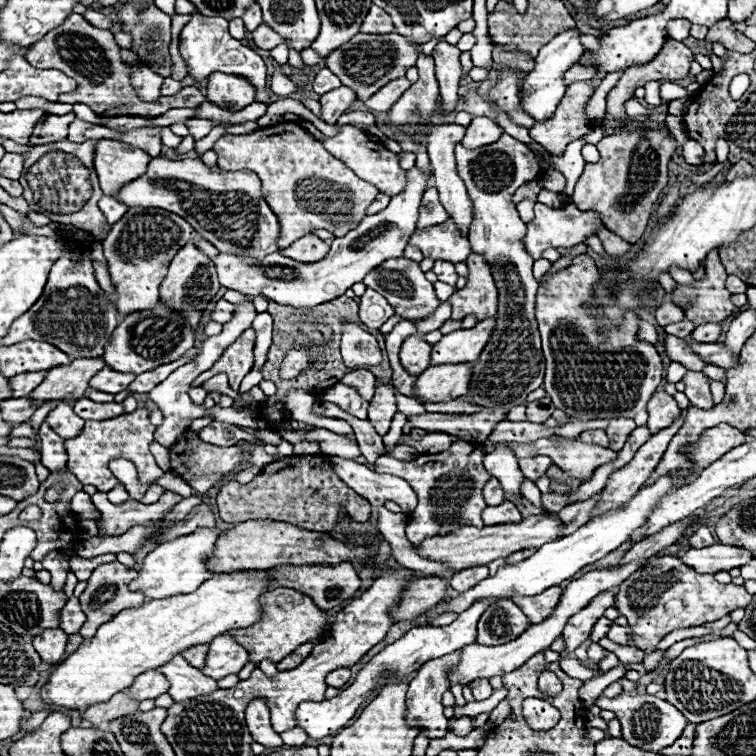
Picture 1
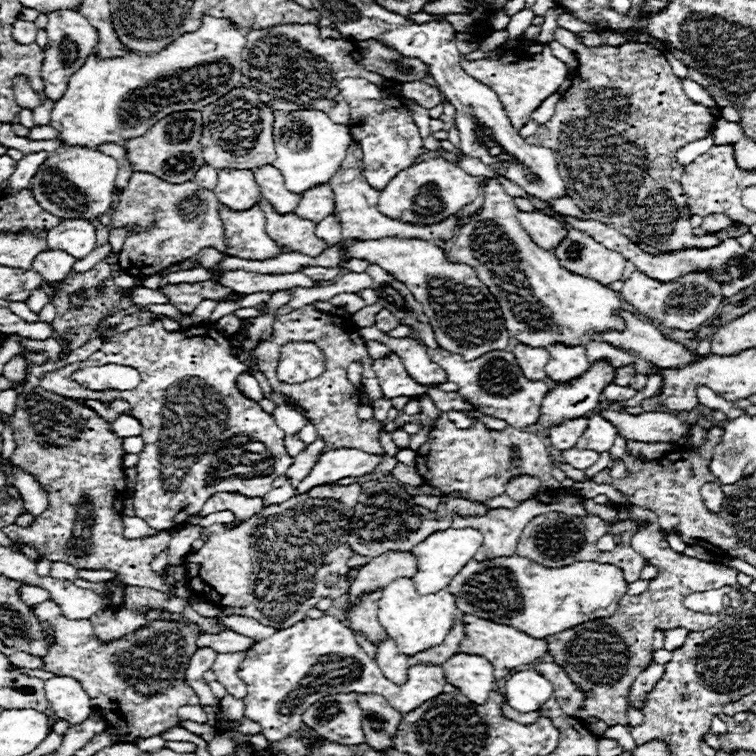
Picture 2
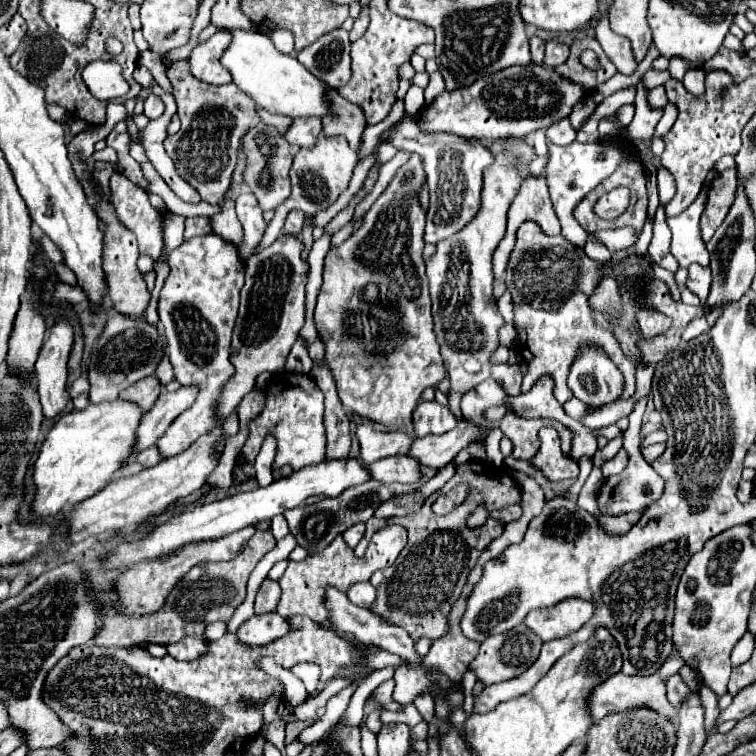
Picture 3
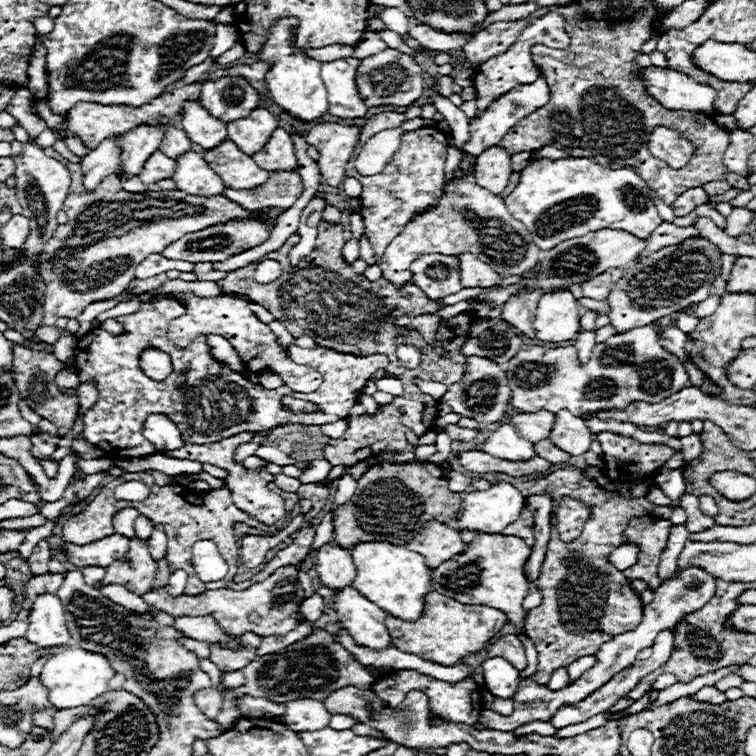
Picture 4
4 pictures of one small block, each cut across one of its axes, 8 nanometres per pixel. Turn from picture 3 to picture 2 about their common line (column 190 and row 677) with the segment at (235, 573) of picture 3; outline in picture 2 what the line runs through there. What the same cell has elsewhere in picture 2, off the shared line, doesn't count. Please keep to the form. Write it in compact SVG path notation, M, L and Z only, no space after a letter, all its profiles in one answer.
M631 505L630 518L639 521L638 532L633 535L631 545L633 549L646 558L648 564L656 564L660 574L650 582L650 588L644 594L638 596L624 596L616 608L616 612L610 618L598 618L590 620L586 624L574 626L570 630L564 630L560 634L552 634L546 638L548 642L548 656L554 664L562 666L564 672L570 676L574 684L578 684L580 690L584 690L586 700L576 712L576 718L598 718L606 722L608 726L628 726L628 696L630 688L634 684L634 678L648 666L650 662L650 646L654 640L656 630L668 630L668 628L686 628L686 630L706 630L714 626L718 620L730 616L730 614L696 614L692 610L686 610L682 606L682 598L692 592L704 592L714 590L722 586L736 586L738 590L738 570L704 562L698 558L688 558L684 554L674 552L664 536L658 532L658 516L650 510Z

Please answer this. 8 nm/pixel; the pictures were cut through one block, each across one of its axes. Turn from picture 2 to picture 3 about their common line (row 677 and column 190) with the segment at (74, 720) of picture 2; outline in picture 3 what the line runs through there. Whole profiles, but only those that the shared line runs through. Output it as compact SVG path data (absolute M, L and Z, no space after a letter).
M226 30L216 32L208 42L198 44L190 54L190 70L192 74L208 84L226 84L232 82L230 72L220 64L224 50L230 46L232 36Z

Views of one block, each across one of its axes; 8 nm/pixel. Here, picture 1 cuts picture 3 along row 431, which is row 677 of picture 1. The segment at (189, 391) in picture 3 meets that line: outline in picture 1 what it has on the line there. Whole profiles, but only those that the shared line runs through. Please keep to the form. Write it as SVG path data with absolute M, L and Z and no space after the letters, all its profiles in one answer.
M148 670L134 680L134 684L128 688L128 692L136 700L146 700L146 698L158 698L160 694L168 692L168 688L170 688L170 682L166 680L164 674L160 674L156 670Z

